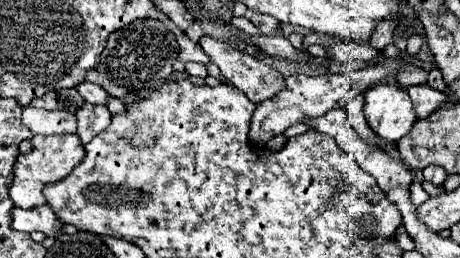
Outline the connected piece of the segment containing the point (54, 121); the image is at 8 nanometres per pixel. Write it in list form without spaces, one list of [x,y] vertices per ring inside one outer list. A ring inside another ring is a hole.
[[[24,105],[22,121],[34,135],[76,133],[76,117],[66,111],[46,111],[32,105]]]

